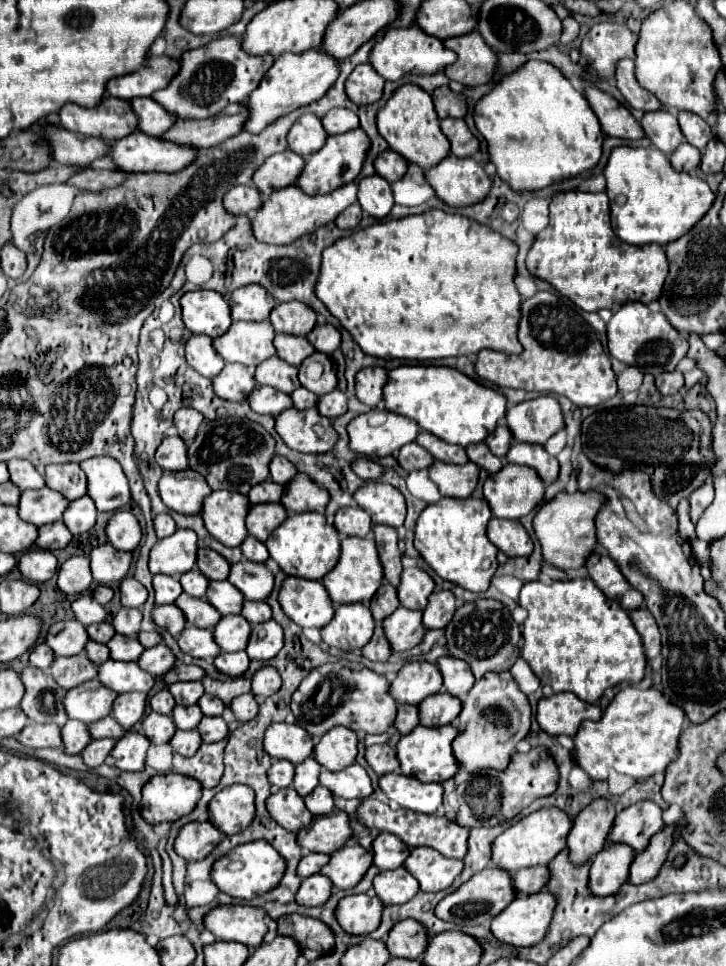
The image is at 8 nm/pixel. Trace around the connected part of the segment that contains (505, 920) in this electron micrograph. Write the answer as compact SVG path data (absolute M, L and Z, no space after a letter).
M540 890L532 896L518 896L492 920L490 930L510 946L530 948L546 936L556 902L556 896L548 890Z

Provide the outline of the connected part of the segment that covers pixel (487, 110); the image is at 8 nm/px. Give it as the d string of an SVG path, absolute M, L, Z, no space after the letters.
M528 60L520 70L502 78L474 106L474 122L488 142L490 160L494 162L496 172L514 190L538 190L554 182L574 178L592 170L602 156L604 132L588 100L578 90L574 90L570 80L566 80L558 68L548 62Z

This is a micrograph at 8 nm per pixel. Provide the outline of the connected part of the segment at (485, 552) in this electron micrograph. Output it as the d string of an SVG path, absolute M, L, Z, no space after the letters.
M442 498L420 514L416 522L414 546L438 572L438 576L456 582L474 594L482 594L488 590L490 580L498 568L498 548L486 536L490 520L492 510L486 498Z

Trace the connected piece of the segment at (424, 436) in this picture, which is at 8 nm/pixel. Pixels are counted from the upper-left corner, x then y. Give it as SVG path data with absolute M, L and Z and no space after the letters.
M422 430L416 438L416 442L420 446L424 446L436 460L446 462L446 464L466 464L468 456L466 456L466 448L462 446L452 446L440 438L436 438L434 434L428 434L426 430Z

